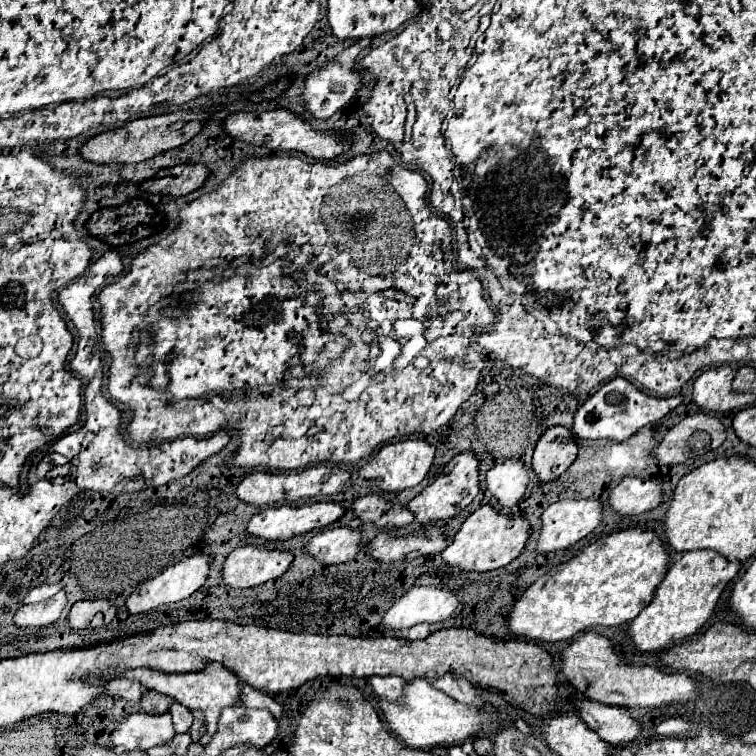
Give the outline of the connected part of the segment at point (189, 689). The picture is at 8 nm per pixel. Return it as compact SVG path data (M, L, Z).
M215 662L215 664L207 664L205 670L201 672L185 672L185 674L167 674L167 672L157 672L157 670L129 670L125 672L125 678L131 680L139 680L141 684L145 684L151 690L157 690L161 694L171 696L175 702L191 708L193 716L197 720L203 720L206 733L203 735L199 744L207 744L213 734L217 732L217 720L221 716L221 712L225 710L225 706L237 706L241 704L241 680L237 678L235 672L231 672L229 668L225 668L223 664Z

